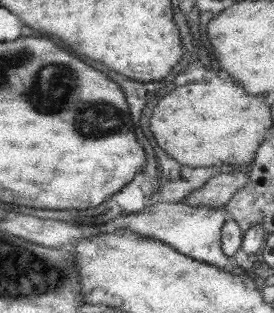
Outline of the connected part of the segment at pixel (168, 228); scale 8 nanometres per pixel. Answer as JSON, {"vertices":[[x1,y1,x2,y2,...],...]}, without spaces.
{"vertices":[[158,202,146,204,138,213,134,215,123,215,117,219,112,219,101,225,101,231,114,231,115,229,127,229,135,232,136,235,151,237,167,244,168,247,175,248,182,255,187,255,192,259,202,263,211,264,214,267,224,269,236,269,237,264,233,256,227,256,221,248,221,227,227,219,222,207,190,207,184,203]]}

